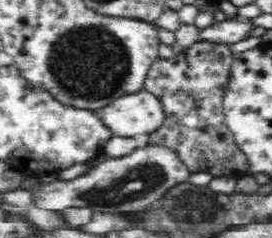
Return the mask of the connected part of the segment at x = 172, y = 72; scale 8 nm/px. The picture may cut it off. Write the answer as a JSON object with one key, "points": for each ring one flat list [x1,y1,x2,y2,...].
{"points":[[199,40,169,58,157,56,147,69,144,89,160,100,164,112,163,124,155,132,148,134,147,144,151,147,165,147,173,150,191,173,206,172,212,174,213,177,220,177,237,176,246,172,247,159,239,146,234,143,234,137,226,126,222,105,224,88,227,86,229,76,228,68,231,66,232,58,230,45,211,44]]}

